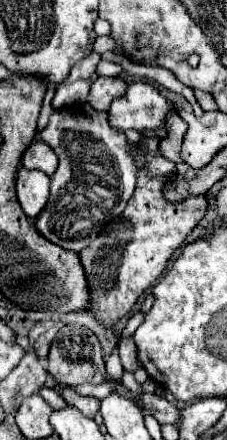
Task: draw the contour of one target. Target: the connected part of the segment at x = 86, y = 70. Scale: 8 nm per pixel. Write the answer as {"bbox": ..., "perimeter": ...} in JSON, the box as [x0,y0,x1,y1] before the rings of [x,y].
{"bbox":[64,53,100,83],"perimeter":[[[92,53],[90,57],[86,57],[84,61],[78,61],[74,67],[72,67],[72,71],[70,71],[70,77],[64,81],[64,83],[72,83],[72,81],[78,81],[78,77],[80,79],[84,79],[84,81],[88,81],[90,79],[90,75],[94,73],[94,69],[96,69],[96,63],[100,61],[100,55],[98,53]]]}

